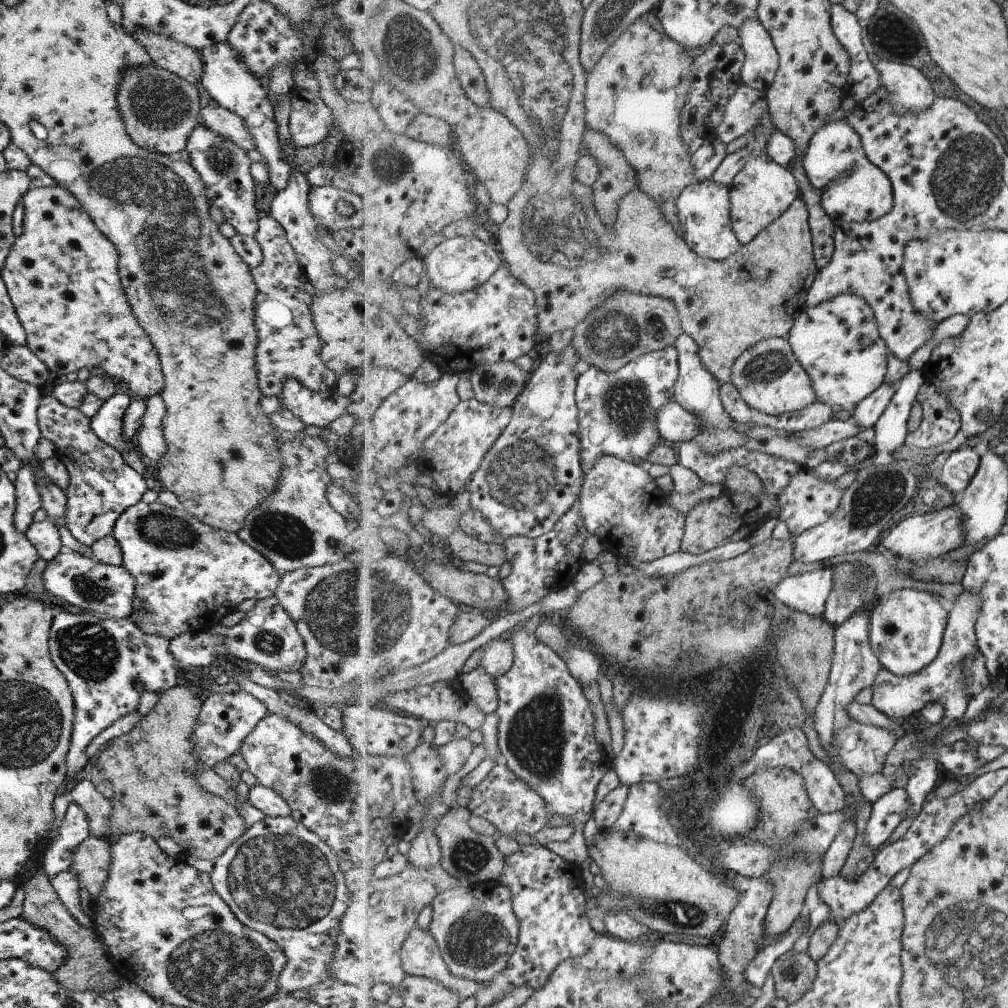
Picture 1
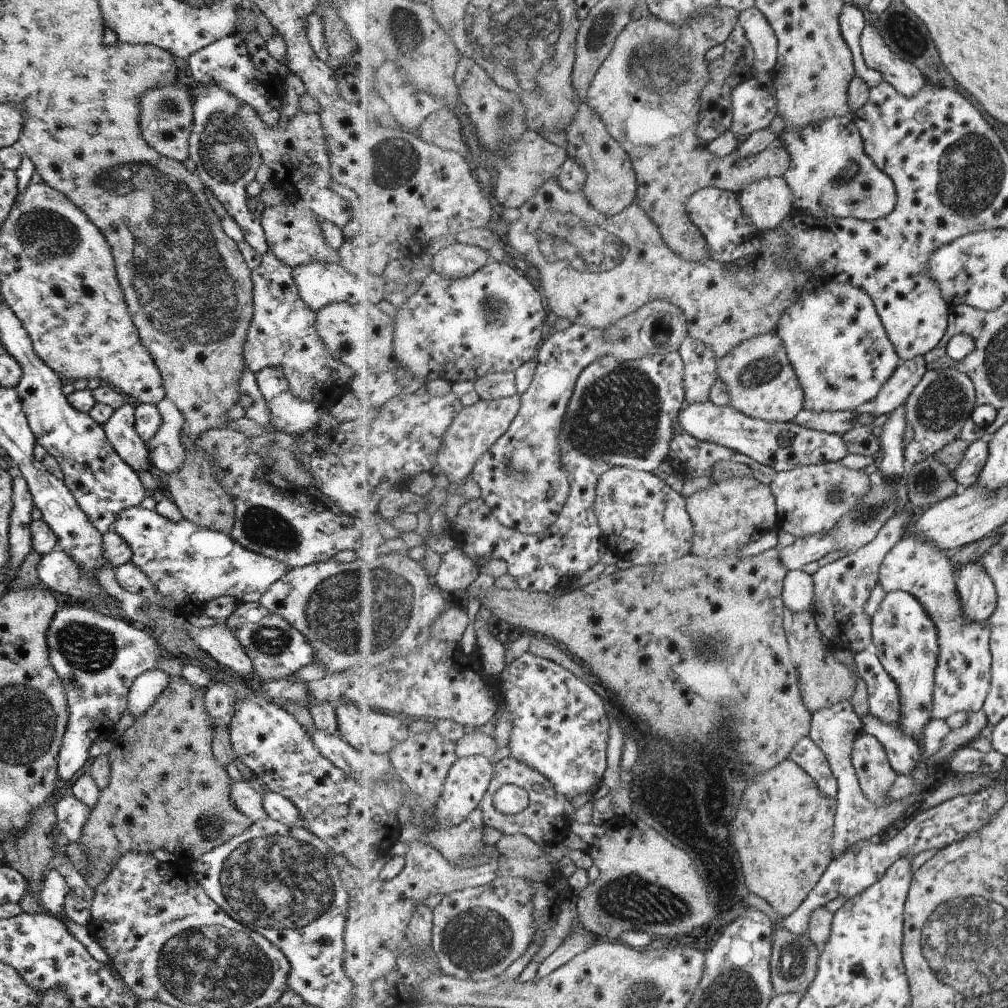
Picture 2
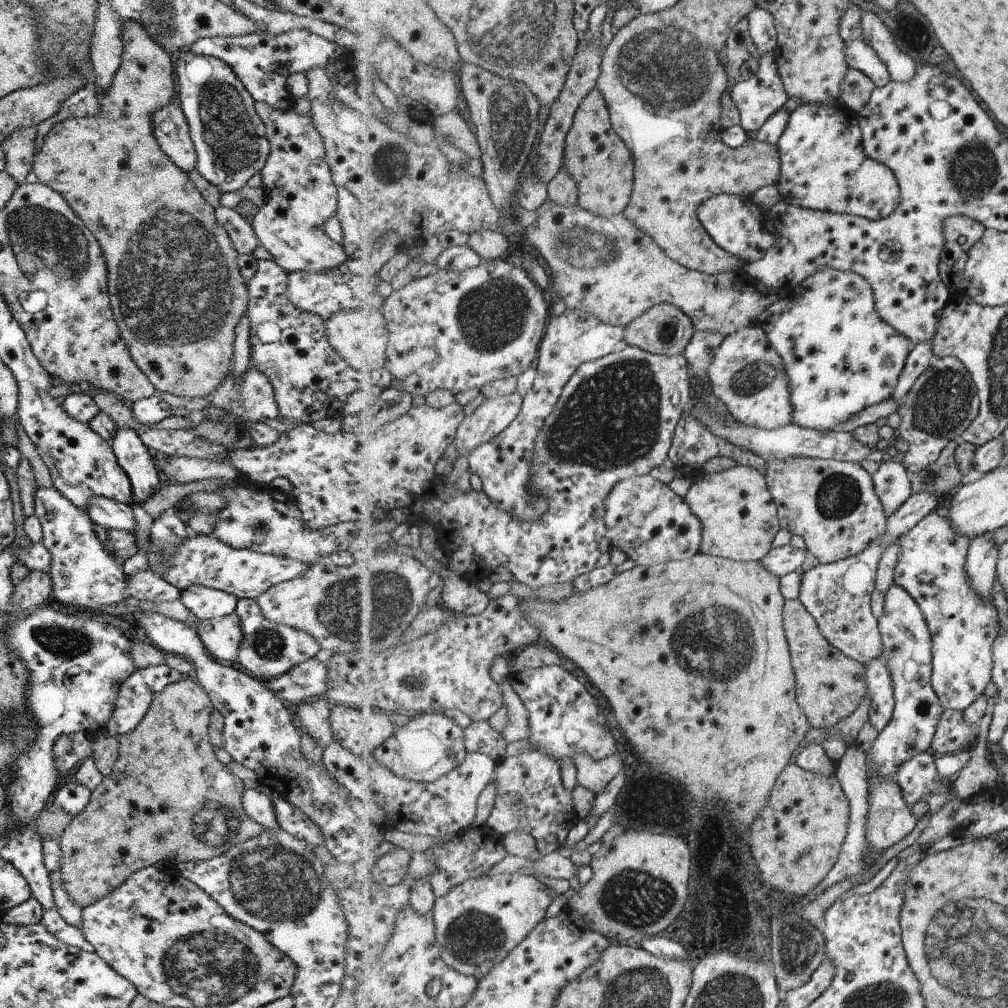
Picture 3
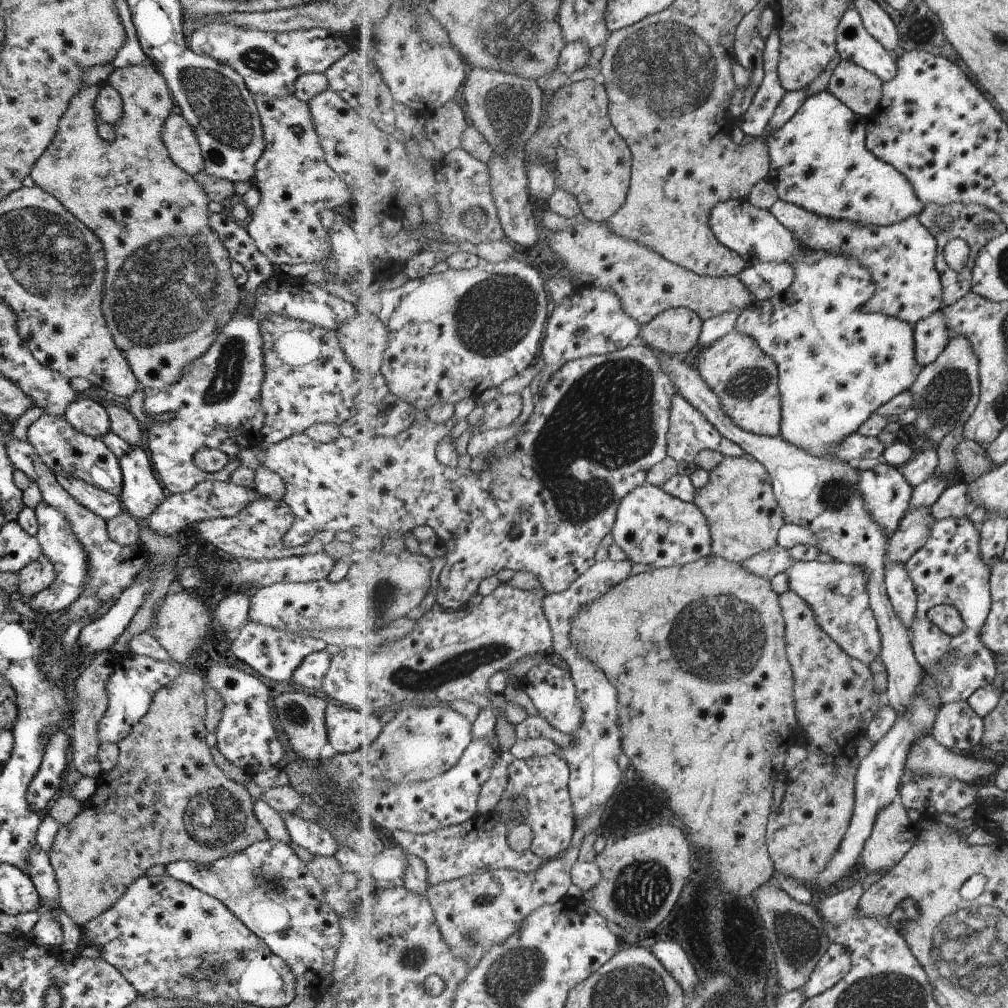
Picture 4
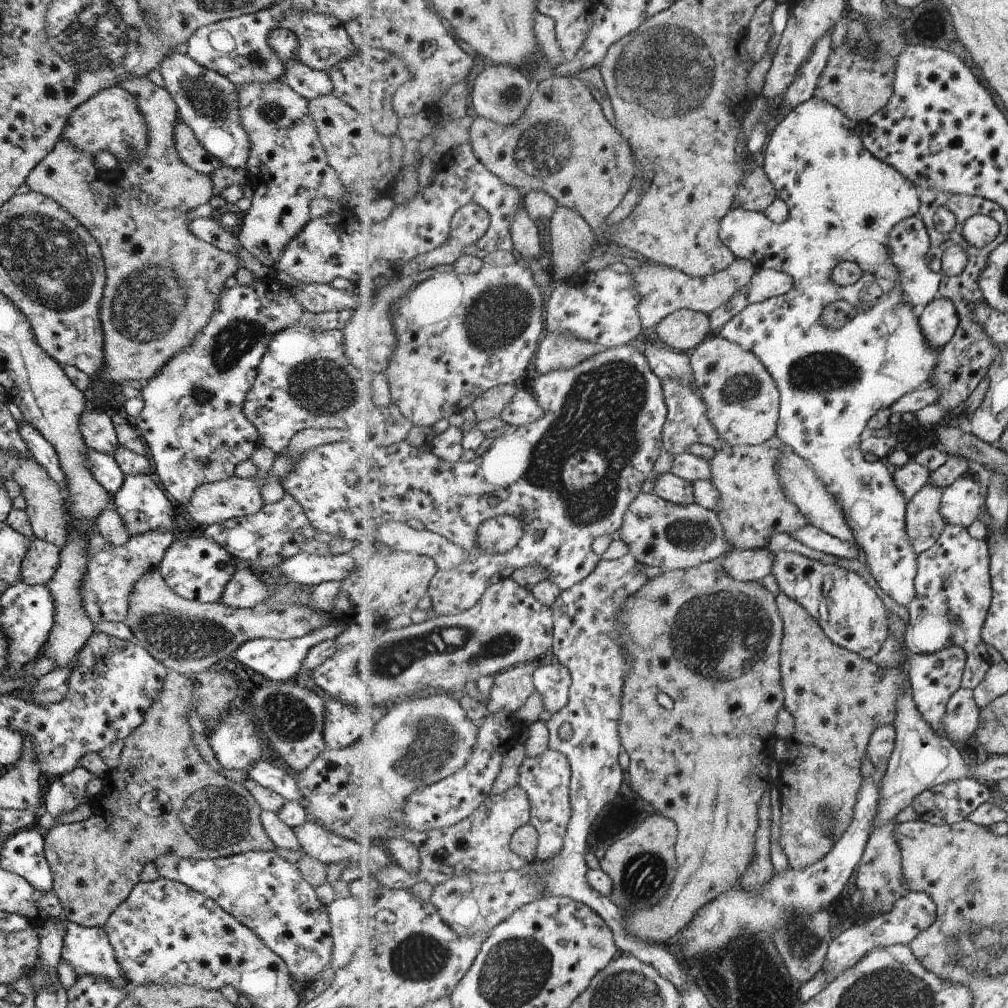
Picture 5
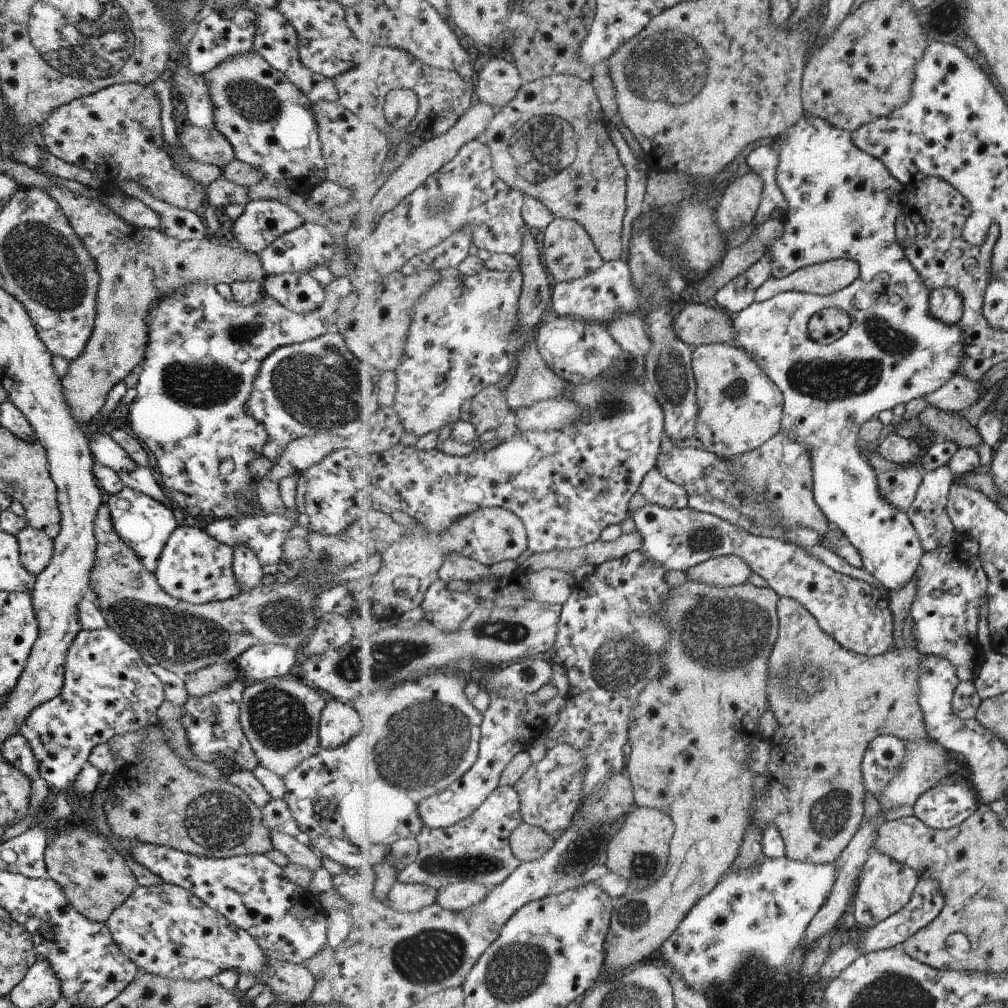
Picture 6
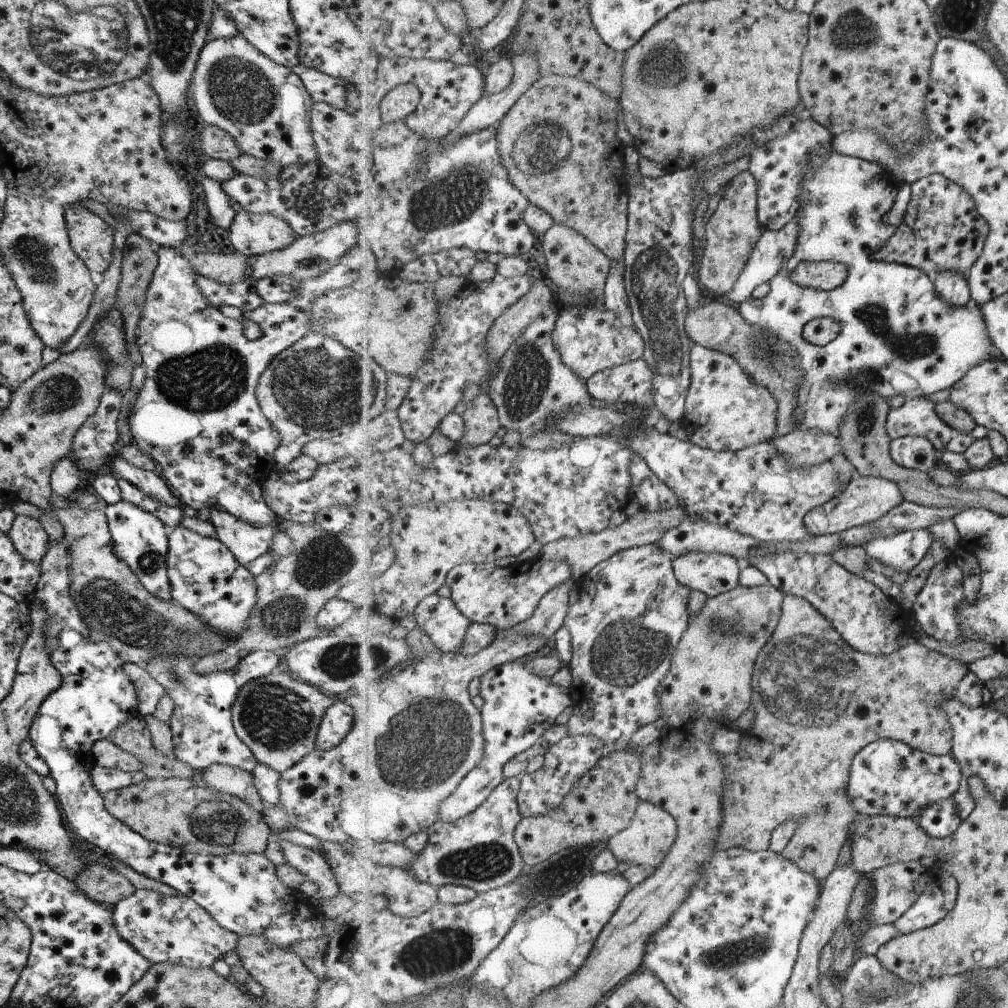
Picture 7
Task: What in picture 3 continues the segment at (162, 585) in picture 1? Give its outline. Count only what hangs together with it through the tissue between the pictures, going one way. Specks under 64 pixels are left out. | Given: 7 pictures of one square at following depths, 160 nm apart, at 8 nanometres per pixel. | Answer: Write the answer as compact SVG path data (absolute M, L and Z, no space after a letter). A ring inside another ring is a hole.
M93 497L88 500L88 505L86 506L86 513L90 520L96 525L102 526L105 530L117 529L122 531L132 532L132 535L136 537L136 532L134 531L134 521L133 512L131 511L131 506L126 505L116 500L111 500L107 497ZM209 534L186 538L165 565L159 556L160 548L151 546L152 542L147 539L146 557L149 570L153 570L157 576L161 576L177 590L181 591L189 585L196 584L226 592L238 599L255 599L267 588L281 581L297 578L307 570L307 567L315 564L281 555L256 553L249 549L234 549Z

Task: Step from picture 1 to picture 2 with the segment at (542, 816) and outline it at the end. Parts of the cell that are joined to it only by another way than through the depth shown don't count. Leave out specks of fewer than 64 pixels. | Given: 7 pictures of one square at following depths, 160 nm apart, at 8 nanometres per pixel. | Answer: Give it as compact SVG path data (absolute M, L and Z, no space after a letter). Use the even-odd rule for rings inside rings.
M511 756L501 759L494 765L494 773L489 790L479 808L484 812L485 825L491 826L507 835L527 835L543 847L546 844L567 842L569 836L569 822L566 818L568 806L569 800L554 787L548 776L545 776L541 771L525 764L518 758ZM505 785L517 785L527 790L530 796L530 803L523 812L506 815L497 810L497 807L494 805L494 796Z

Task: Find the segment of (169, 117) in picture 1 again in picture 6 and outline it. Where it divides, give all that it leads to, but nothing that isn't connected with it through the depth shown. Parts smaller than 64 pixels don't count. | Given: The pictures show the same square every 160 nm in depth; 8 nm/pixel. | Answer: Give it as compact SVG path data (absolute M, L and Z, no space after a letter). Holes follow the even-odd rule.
M185 126L178 137L180 147L193 161L221 168L234 158L232 146L215 129Z

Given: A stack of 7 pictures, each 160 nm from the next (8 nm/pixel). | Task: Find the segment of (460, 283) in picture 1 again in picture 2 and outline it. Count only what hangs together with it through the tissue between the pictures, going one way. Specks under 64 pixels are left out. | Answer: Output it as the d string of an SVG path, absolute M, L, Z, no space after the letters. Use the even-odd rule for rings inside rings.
M452 243L433 256L434 270L448 279L472 275L489 262L487 250L467 243Z

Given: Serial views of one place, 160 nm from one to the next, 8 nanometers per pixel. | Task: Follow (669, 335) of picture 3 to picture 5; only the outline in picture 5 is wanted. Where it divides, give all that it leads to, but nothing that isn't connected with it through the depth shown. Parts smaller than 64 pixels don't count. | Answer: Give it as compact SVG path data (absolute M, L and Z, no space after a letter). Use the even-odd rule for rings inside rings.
M681 309L660 322L653 332L675 350L691 350L713 335L710 324L710 315L696 310Z

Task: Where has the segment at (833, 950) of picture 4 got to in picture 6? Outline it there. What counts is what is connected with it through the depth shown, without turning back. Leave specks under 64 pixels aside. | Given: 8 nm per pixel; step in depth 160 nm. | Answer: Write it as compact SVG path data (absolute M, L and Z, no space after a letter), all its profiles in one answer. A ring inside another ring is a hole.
M923 879L917 885L916 891L909 904L906 904L899 912L890 916L887 920L872 928L858 928L847 934L847 939L852 939L860 944L862 954L873 951L892 949L905 942L918 930L931 924L946 907L946 896L942 891L939 879Z

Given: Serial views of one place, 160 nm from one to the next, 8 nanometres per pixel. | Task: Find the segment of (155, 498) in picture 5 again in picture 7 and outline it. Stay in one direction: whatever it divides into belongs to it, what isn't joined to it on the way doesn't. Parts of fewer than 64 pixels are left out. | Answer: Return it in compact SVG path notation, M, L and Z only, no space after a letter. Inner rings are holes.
M127 500L106 504L103 512L107 518L113 552L117 558L129 566L129 570L135 574L142 588L145 588L149 594L157 596L159 600L172 600L166 576L167 530L165 524L157 516L129 504Z

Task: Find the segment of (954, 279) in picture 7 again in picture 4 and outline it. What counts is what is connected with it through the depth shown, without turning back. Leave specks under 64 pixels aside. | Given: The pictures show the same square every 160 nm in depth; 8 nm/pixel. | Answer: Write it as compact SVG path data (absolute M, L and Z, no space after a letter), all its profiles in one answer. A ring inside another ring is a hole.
M943 310L927 319L920 320L916 327L916 357L922 368L935 362L948 347L950 332Z

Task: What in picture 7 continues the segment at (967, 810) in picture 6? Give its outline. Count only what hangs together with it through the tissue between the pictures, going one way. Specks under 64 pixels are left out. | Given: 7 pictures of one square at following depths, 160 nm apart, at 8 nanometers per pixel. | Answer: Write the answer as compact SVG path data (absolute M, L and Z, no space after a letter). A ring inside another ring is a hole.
M953 798L939 800L931 804L917 817L920 826L933 838L946 838L951 836L963 822L959 813L959 806Z

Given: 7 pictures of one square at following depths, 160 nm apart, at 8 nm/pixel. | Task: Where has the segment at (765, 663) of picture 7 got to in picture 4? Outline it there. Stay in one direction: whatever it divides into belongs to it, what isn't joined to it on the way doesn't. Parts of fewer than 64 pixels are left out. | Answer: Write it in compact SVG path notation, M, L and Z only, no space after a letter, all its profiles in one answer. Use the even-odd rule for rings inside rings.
M791 590L780 594L780 603L782 611L784 612L784 619L786 624L786 641L788 644L788 657L792 664L792 671L795 678L794 698L796 702L798 722L801 727L811 726L806 728L805 732L805 743L804 746L808 751L808 757L800 762L788 776L788 783L784 798L778 808L770 816L768 822L768 851L772 856L775 871L782 872L788 877L797 879L805 885L816 882L817 875L820 875L828 867L831 862L833 855L837 854L840 850L840 844L843 842L845 835L848 831L848 826L852 822L853 815L856 808L856 780L858 770L860 767L861 760L857 757L857 746L861 744L861 740L867 737L868 726L871 721L876 717L876 714L885 706L886 698L876 691L876 684L872 673L872 668L866 662L860 661L859 659L853 658L848 652L845 652L844 648L841 648L837 641L834 641L829 636L828 632L821 628L821 625L817 622L816 613L811 608L810 604L801 598L796 592Z

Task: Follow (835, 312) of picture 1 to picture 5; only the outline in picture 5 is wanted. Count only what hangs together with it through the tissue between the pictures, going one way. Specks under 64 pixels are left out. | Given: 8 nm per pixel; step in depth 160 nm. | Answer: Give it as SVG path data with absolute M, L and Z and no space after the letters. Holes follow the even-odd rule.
M813 97L807 102L796 106L789 111L788 115L777 124L771 135L765 151L760 156L762 166L767 176L772 180L773 186L776 188L779 199L784 200L790 206L790 217L782 223L773 222L764 212L749 211L747 209L737 209L733 207L728 215L720 222L720 235L724 243L733 251L733 254L740 259L747 259L751 262L759 262L759 266L765 266L767 260L767 250L769 250L769 266L771 269L786 272L794 279L794 288L786 295L773 297L760 303L750 303L743 312L740 312L734 319L731 319L721 330L719 334L728 341L740 344L741 348L747 349L769 369L769 372L776 380L777 386L780 388L780 423L778 424L779 438L800 457L803 457L810 467L816 472L816 475L824 482L825 488L836 496L837 500L844 508L845 516L848 518L853 532L856 534L856 542L858 546L865 552L866 560L870 564L870 570L880 588L895 602L908 606L916 595L916 576L919 571L920 553L912 545L912 541L908 535L906 514L908 511L908 498L897 488L896 480L892 475L892 468L886 462L867 462L865 452L862 450L863 438L866 436L868 424L871 418L875 416L881 409L892 408L892 406L905 395L914 393L925 385L930 385L932 376L938 366L938 360L942 350L936 349L928 341L925 336L923 327L920 323L920 317L914 311L914 306L906 299L902 286L902 276L900 270L894 263L891 256L892 248L890 247L889 234L892 234L893 228L907 217L915 217L919 214L921 206L921 189L916 184L905 178L893 165L887 161L876 157L869 149L864 147L864 140L861 136L862 125L857 121L851 120L840 108L832 105L829 101L824 101ZM845 260L855 262L864 272L862 278L851 286L841 287L837 283L833 286L831 282L831 270L837 266L839 262ZM849 301L851 304L859 308L859 314L849 324L840 329L830 329L824 325L824 310L834 302Z

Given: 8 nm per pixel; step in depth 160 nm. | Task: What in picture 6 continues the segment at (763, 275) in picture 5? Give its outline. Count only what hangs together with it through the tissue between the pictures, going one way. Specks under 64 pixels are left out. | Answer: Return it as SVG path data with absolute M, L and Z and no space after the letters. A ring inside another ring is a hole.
M845 258L833 259L803 266L790 273L774 274L757 289L754 298L763 302L787 291L830 295L848 287L858 276L856 262Z

